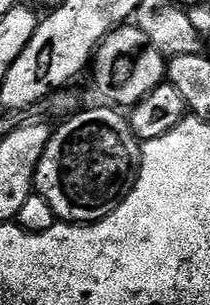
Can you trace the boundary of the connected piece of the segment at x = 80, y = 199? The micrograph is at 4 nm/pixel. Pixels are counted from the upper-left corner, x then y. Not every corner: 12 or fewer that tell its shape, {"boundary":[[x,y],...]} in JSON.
{"boundary":[[115,106],[53,130],[35,194],[59,222],[102,221],[132,192],[142,144]]}

